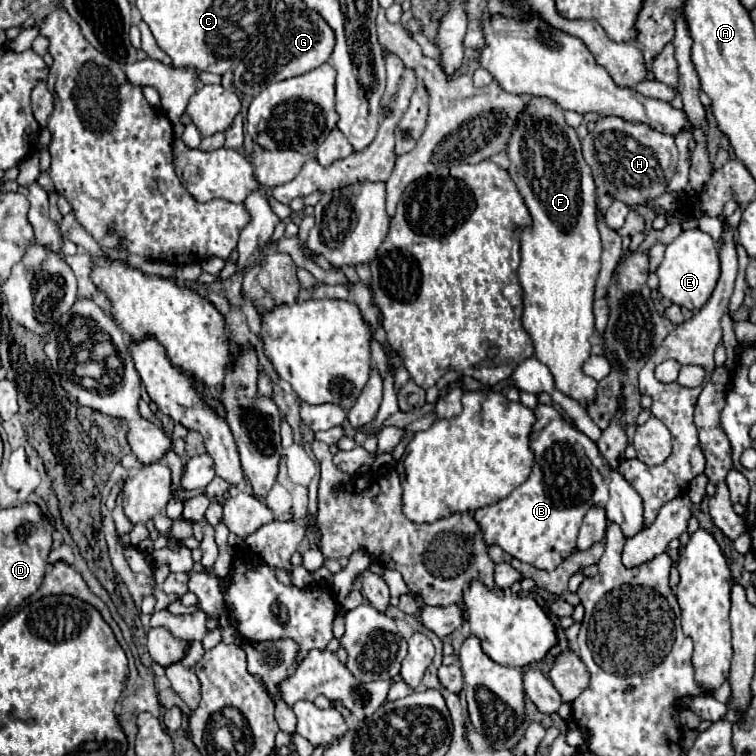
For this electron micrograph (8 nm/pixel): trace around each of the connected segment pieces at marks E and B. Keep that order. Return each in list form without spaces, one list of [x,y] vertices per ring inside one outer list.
[[[699,229],[683,231],[673,243],[667,245],[663,263],[657,269],[659,291],[665,299],[669,299],[675,305],[685,307],[689,311],[699,311],[709,301],[717,285],[717,279],[721,273],[719,267],[721,267],[721,261],[713,239]]]
[[[537,405],[535,407],[535,425],[531,431],[531,447],[535,453],[535,463],[529,479],[517,487],[509,497],[497,501],[495,505],[487,505],[483,509],[475,511],[475,519],[485,535],[485,543],[497,545],[509,553],[511,557],[529,563],[537,569],[555,569],[559,567],[575,549],[577,543],[577,531],[581,527],[581,519],[585,511],[591,505],[601,505],[607,511],[607,519],[617,523],[623,531],[625,537],[633,537],[643,529],[643,507],[641,507],[641,497],[617,471],[609,471],[609,467],[601,461],[595,443],[585,437],[573,423],[565,421],[563,415],[553,409],[551,405]]]

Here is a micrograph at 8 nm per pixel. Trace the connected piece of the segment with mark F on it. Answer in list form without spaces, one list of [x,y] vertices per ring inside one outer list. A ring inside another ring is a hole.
[[[531,99],[529,107],[521,115],[521,123],[517,123],[513,131],[507,155],[511,159],[509,175],[533,217],[531,229],[517,231],[521,241],[521,265],[517,275],[525,303],[523,327],[533,339],[535,357],[549,367],[555,379],[555,389],[587,409],[597,401],[597,381],[583,373],[583,363],[591,357],[591,335],[595,333],[593,289],[601,267],[601,239],[595,221],[595,183],[589,165],[581,155],[581,141],[577,139],[575,129],[563,121],[563,111],[555,103],[549,103],[549,99]]]

